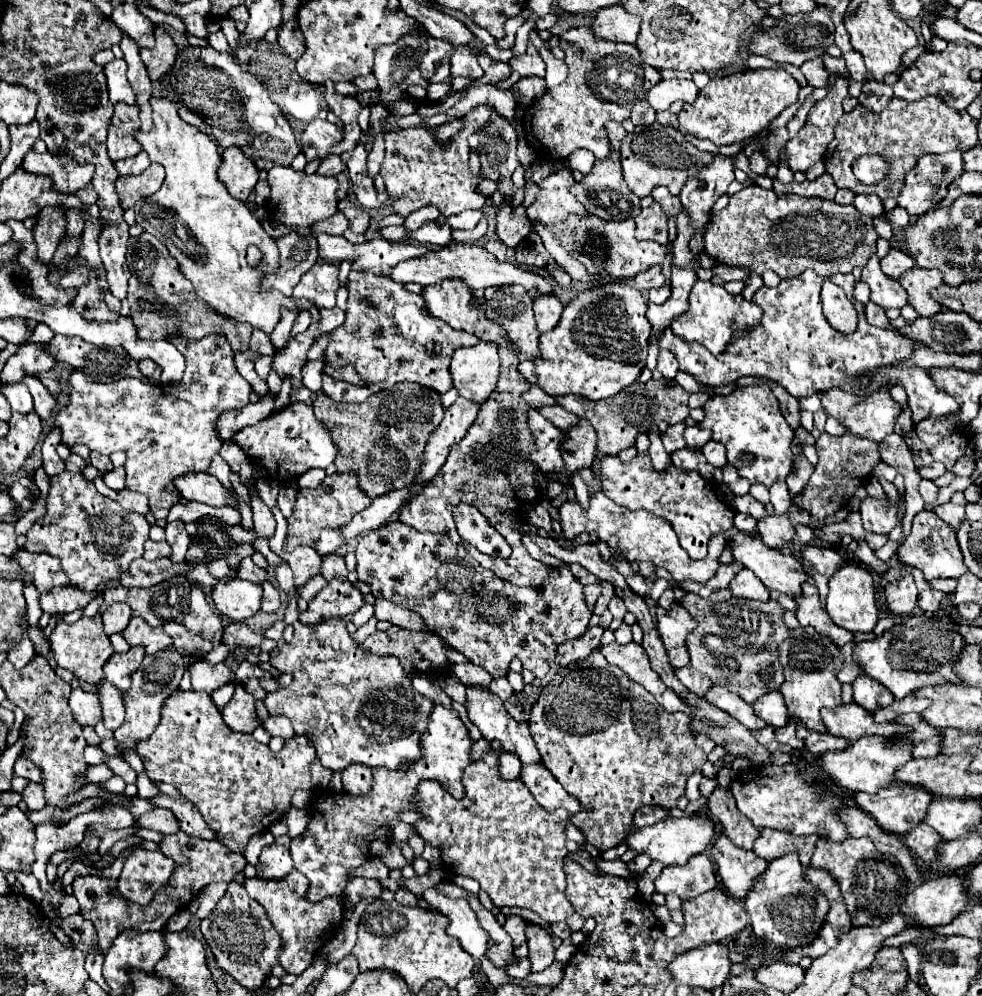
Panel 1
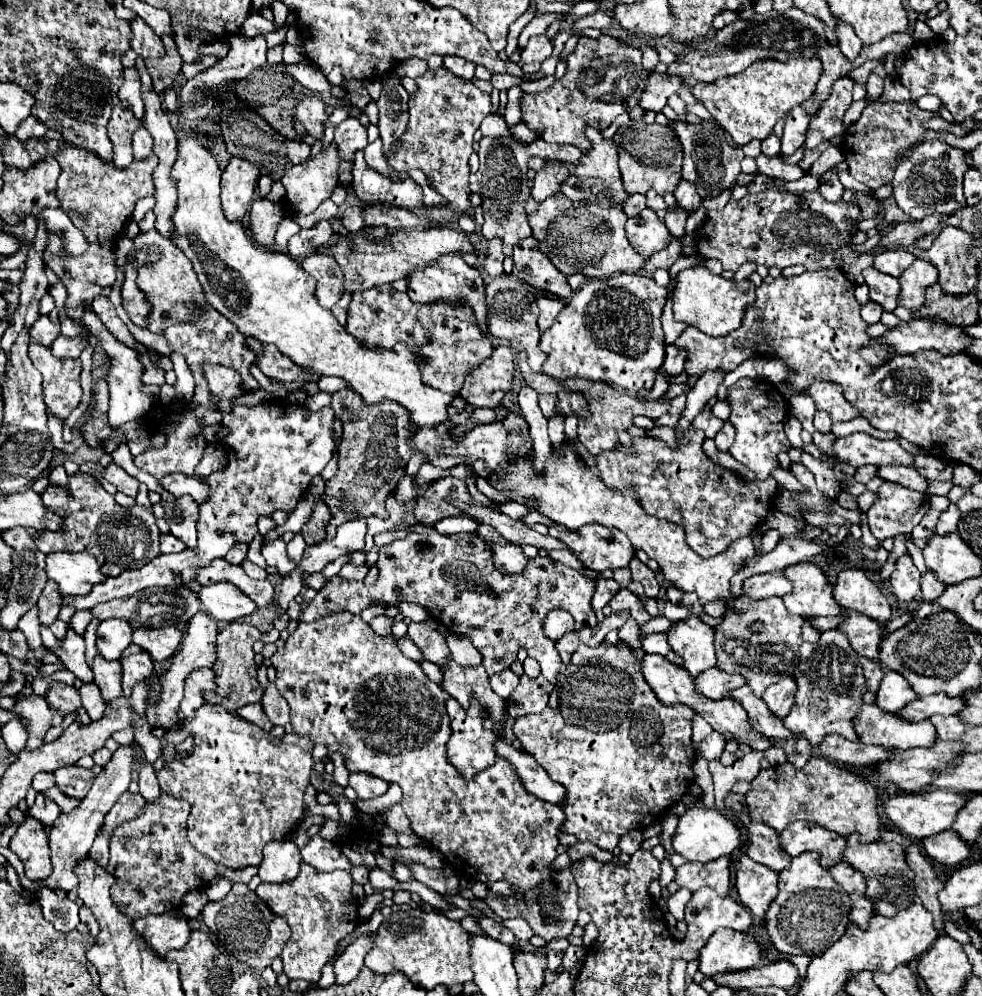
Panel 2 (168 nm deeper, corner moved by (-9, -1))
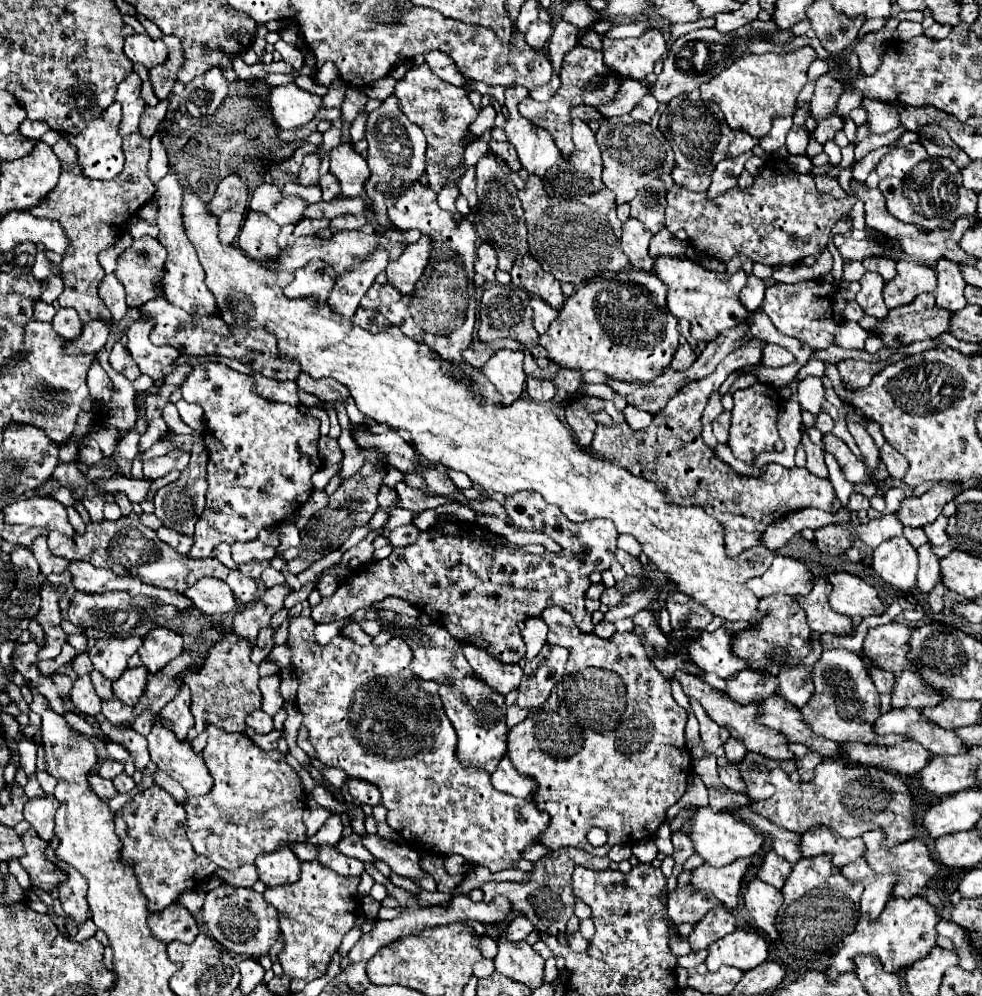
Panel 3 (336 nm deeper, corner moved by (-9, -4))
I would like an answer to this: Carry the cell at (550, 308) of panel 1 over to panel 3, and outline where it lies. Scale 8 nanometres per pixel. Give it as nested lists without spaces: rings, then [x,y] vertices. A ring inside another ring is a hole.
[[[537,297],[531,299],[529,307],[533,309],[533,325],[535,325],[537,333],[543,335],[549,329],[551,321],[557,317],[557,311],[553,307],[549,307],[543,299],[537,299]]]

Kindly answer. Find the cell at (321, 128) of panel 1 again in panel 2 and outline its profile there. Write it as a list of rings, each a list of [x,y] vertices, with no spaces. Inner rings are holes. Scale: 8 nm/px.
[[[303,96],[295,112],[295,130],[301,136],[301,140],[313,146],[315,140],[323,138],[325,122],[327,122],[325,102],[319,96]]]

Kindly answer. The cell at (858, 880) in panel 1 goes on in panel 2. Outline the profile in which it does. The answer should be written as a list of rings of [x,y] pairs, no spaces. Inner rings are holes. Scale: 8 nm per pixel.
[[[847,836],[847,848],[843,854],[843,862],[849,866],[857,868],[865,880],[867,880],[867,890],[865,898],[873,904],[875,914],[881,916],[893,916],[905,908],[909,908],[915,900],[915,888],[909,886],[913,882],[913,872],[909,870],[905,856],[901,854],[901,846],[893,842],[871,842],[871,844],[861,844],[857,836]]]

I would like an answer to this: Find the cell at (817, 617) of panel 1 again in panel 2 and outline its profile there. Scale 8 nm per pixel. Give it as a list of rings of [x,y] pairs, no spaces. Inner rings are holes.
[[[841,610],[841,626],[839,630],[849,638],[851,648],[865,658],[871,658],[877,662],[877,644],[883,638],[883,628],[869,620],[867,616],[861,616],[857,612],[845,612]]]

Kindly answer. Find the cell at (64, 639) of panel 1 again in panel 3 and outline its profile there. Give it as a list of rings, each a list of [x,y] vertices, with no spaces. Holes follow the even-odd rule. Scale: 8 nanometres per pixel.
[[[113,699],[113,701],[105,701],[103,703],[103,711],[101,711],[107,721],[115,727],[131,727],[133,721],[135,721],[135,713],[133,713],[133,707],[127,707],[123,705],[121,701]]]

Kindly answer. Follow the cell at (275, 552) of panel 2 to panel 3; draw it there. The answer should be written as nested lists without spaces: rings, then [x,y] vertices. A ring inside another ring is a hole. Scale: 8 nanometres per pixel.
[[[249,541],[249,543],[233,543],[231,545],[233,561],[239,563],[249,563],[249,561],[271,561],[275,555],[275,549],[269,545],[263,545],[261,541]]]

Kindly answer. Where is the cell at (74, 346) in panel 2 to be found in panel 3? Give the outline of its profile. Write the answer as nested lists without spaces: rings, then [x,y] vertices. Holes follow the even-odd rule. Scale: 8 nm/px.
[[[97,319],[97,321],[87,323],[83,327],[81,335],[67,343],[65,353],[67,355],[77,355],[77,351],[97,353],[107,343],[107,337],[109,337],[109,331],[111,331],[111,323],[113,323],[111,319]]]

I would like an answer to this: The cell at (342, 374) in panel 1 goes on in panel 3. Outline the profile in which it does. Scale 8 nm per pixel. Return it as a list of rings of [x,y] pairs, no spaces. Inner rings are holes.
[[[189,187],[183,193],[183,221],[189,241],[197,249],[199,261],[205,269],[205,283],[215,295],[221,319],[237,327],[263,327],[277,335],[277,347],[285,359],[293,359],[301,365],[301,371],[309,373],[313,379],[333,377],[347,385],[357,409],[375,419],[377,423],[389,423],[397,431],[405,431],[413,443],[417,455],[431,463],[443,463],[447,469],[465,473],[473,483],[493,489],[503,495],[513,495],[517,491],[537,491],[547,503],[557,505],[571,521],[583,523],[597,517],[607,517],[615,523],[619,533],[635,537],[643,553],[657,565],[659,571],[667,575],[669,581],[677,583],[677,589],[685,595],[693,595],[697,603],[705,603],[715,617],[725,621],[759,621],[765,613],[759,613],[759,599],[745,587],[753,577],[765,573],[771,567],[775,553],[763,545],[751,547],[735,557],[725,555],[723,527],[721,523],[707,515],[701,507],[681,507],[669,503],[665,493],[641,477],[631,475],[623,467],[617,467],[597,455],[587,447],[581,447],[573,437],[571,429],[543,403],[533,399],[517,399],[509,407],[493,403],[487,395],[479,393],[477,381],[487,381],[481,369],[471,367],[467,361],[445,361],[425,343],[417,343],[403,335],[399,327],[387,327],[379,333],[357,327],[327,303],[315,303],[313,299],[287,299],[281,293],[281,285],[293,280],[289,272],[269,271],[263,263],[253,261],[243,255],[235,245],[221,245],[217,239],[217,219],[209,215],[207,203],[193,193]]]

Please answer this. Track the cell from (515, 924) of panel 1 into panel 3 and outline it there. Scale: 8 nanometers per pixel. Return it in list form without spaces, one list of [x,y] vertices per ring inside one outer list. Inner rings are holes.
[[[515,917],[515,919],[511,921],[509,929],[507,929],[507,935],[509,935],[509,939],[521,941],[521,939],[525,939],[533,929],[535,929],[535,927],[533,927],[533,923],[529,923],[527,917]]]

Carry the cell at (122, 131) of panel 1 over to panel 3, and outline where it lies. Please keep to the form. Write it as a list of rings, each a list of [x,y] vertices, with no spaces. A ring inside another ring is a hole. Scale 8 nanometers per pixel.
[[[113,103],[101,113],[101,117],[91,119],[85,125],[85,129],[81,129],[79,133],[61,131],[61,135],[67,137],[67,141],[77,147],[77,163],[79,163],[85,177],[89,177],[89,179],[113,179],[115,175],[121,173],[125,157],[123,157],[123,151],[121,151],[121,141],[123,139],[117,131],[119,121],[121,121],[121,105]]]

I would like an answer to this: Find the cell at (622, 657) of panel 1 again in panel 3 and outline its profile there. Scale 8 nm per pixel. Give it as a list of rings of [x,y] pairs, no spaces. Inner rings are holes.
[[[677,671],[677,673],[675,673],[675,679],[683,685],[685,695],[697,699],[697,701],[703,705],[703,709],[707,711],[707,715],[709,715],[717,725],[727,727],[729,733],[731,733],[731,737],[735,737],[735,739],[739,739],[739,741],[745,743],[747,751],[755,751],[755,753],[761,753],[761,755],[769,755],[771,759],[781,759],[781,761],[785,761],[785,759],[791,759],[791,761],[793,761],[793,759],[795,759],[795,755],[789,751],[789,741],[787,741],[787,737],[781,735],[781,733],[777,733],[777,731],[773,731],[773,729],[769,729],[769,727],[765,727],[765,725],[761,725],[761,723],[757,721],[757,717],[761,715],[761,709],[759,709],[757,705],[741,705],[741,703],[733,701],[729,695],[725,695],[723,691],[713,689],[709,683],[701,681],[699,677],[689,675],[689,673],[685,673],[685,671]]]

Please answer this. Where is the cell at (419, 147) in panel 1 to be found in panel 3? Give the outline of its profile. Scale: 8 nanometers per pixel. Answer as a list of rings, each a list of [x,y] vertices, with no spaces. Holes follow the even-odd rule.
[[[415,65],[413,69],[409,69],[405,73],[405,77],[401,81],[397,81],[393,95],[399,99],[399,109],[407,115],[407,119],[415,125],[421,127],[421,131],[427,137],[427,151],[425,151],[425,161],[427,161],[427,179],[429,179],[429,187],[439,193],[441,187],[447,181],[459,181],[461,175],[465,173],[465,167],[455,169],[447,179],[441,179],[441,171],[443,167],[451,167],[451,165],[461,165],[463,159],[463,139],[469,133],[467,127],[469,123],[477,117],[475,107],[471,105],[471,101],[467,99],[467,93],[461,87],[449,85],[441,79],[437,79],[437,75],[429,73],[429,67],[423,65]]]

